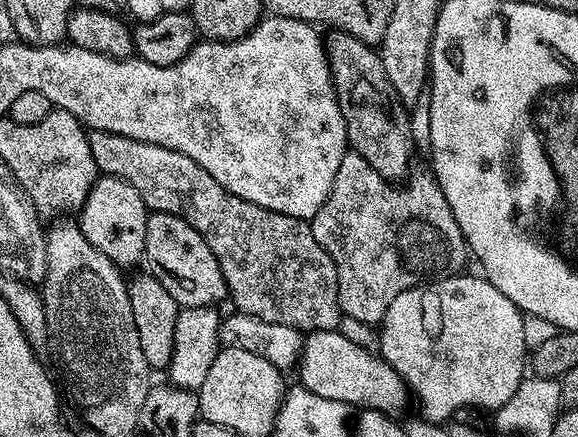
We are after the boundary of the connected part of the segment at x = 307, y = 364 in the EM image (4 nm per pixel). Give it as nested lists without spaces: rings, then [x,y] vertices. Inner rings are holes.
[[[337,329],[305,334],[296,372],[301,388],[320,395],[320,399],[342,401],[351,407],[375,409],[397,418],[406,409],[408,390],[404,379],[378,353],[369,353],[364,347],[344,339]]]

